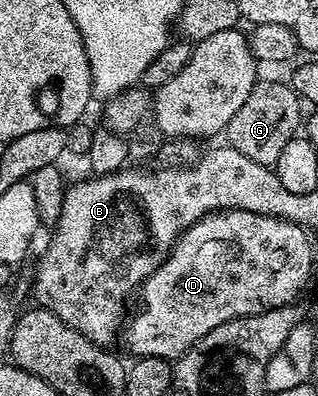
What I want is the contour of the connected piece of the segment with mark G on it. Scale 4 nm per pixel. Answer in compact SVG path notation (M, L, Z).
M260 81L253 92L249 92L249 100L241 104L237 116L229 120L225 131L226 145L249 156L249 160L257 160L257 164L274 167L277 156L281 156L281 148L285 148L285 144L289 144L289 140L296 137L300 129L299 106L301 107L299 95L286 81Z

